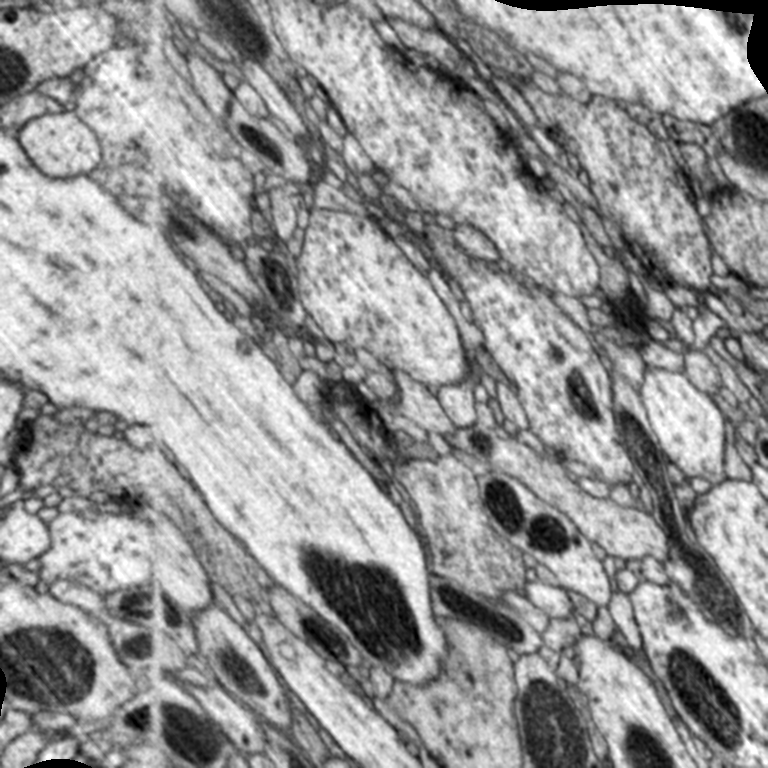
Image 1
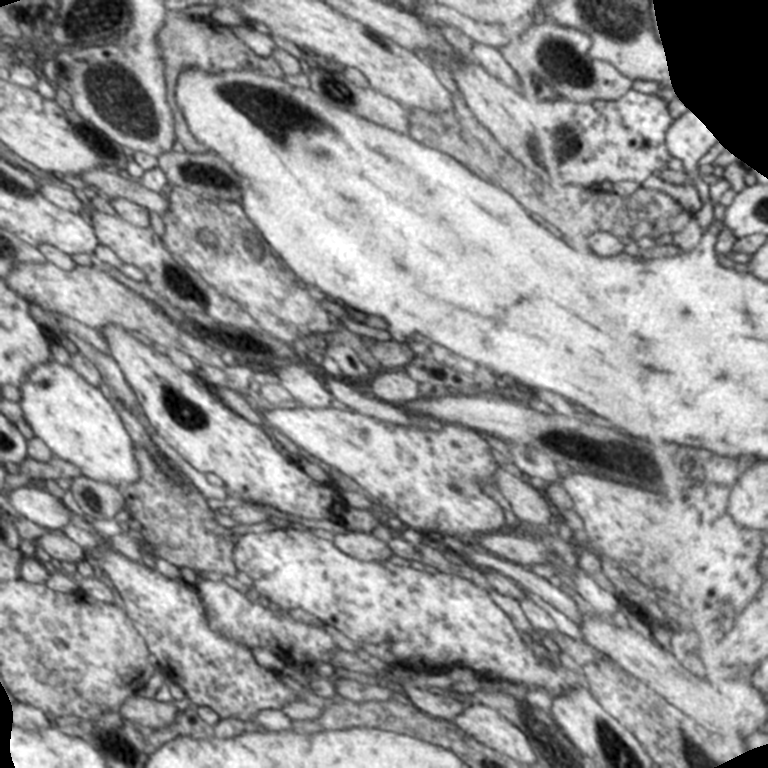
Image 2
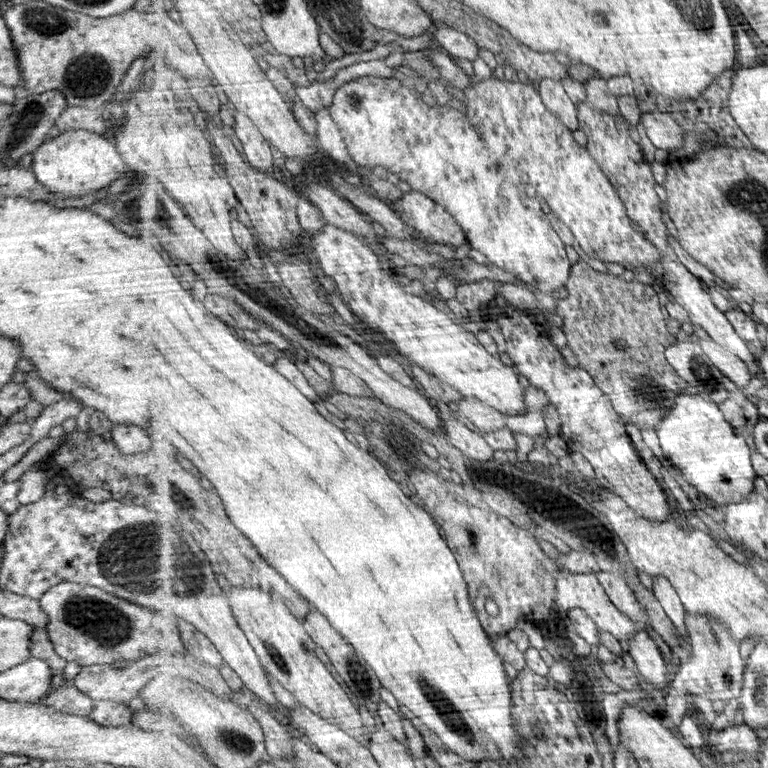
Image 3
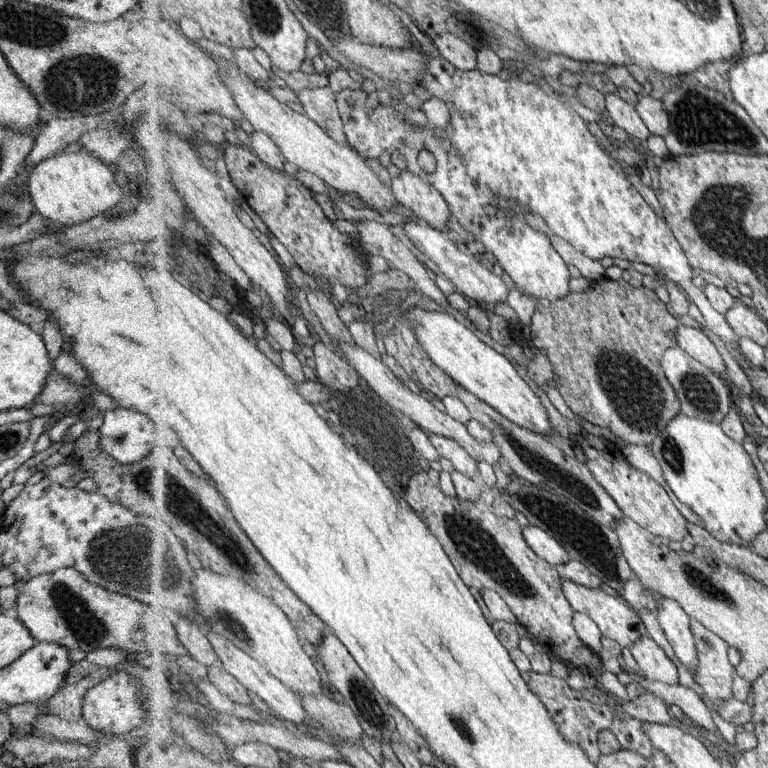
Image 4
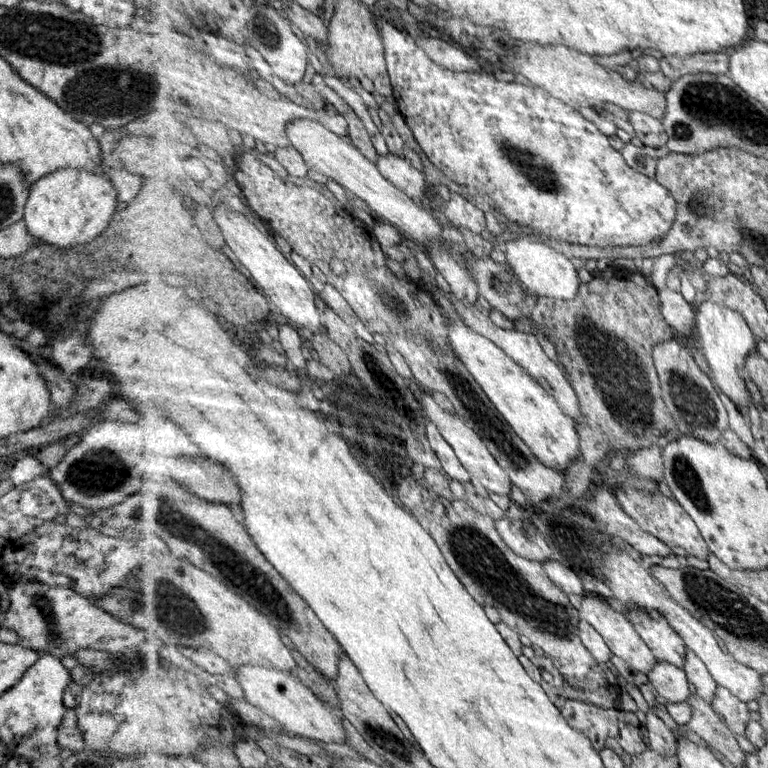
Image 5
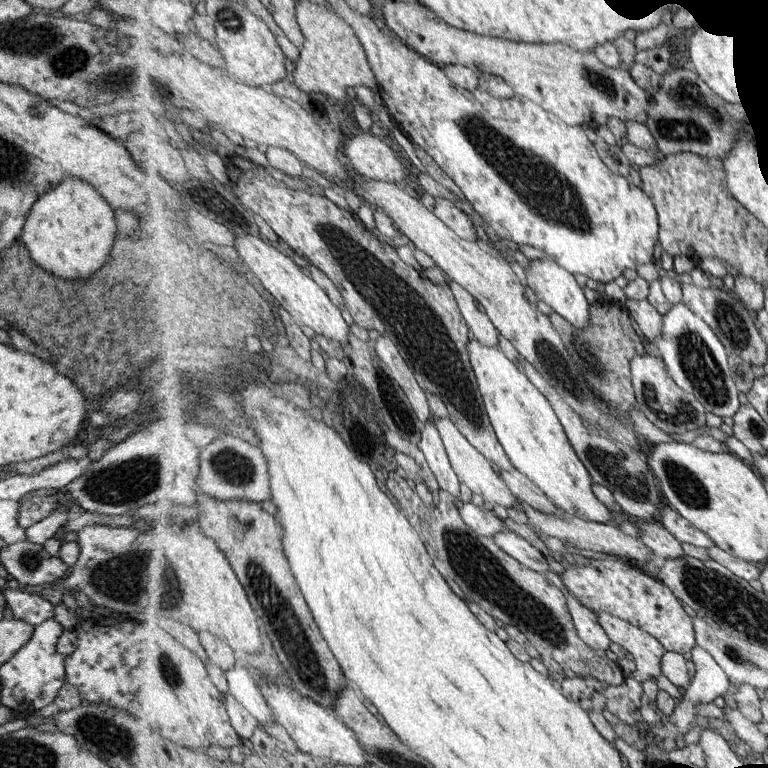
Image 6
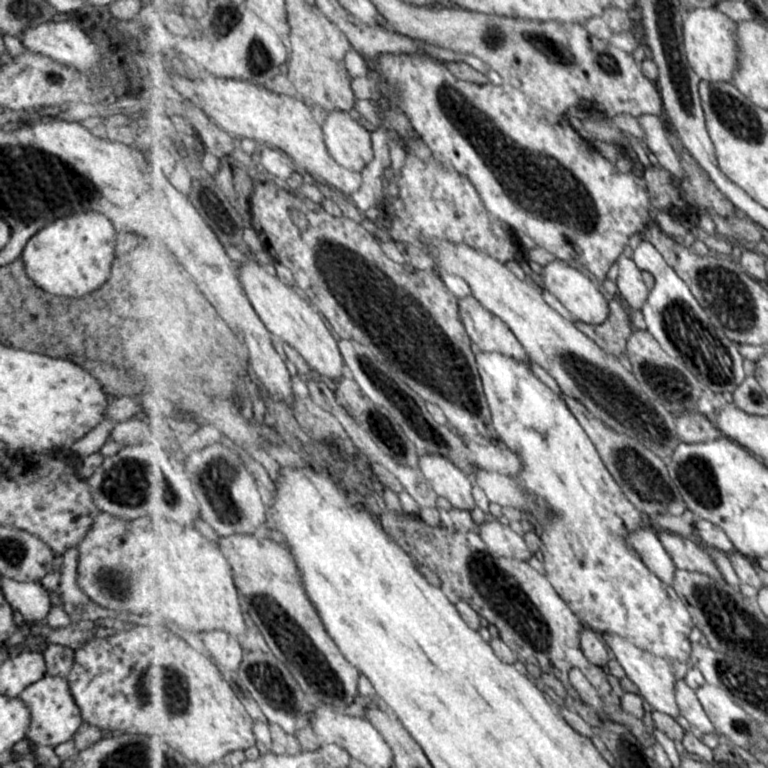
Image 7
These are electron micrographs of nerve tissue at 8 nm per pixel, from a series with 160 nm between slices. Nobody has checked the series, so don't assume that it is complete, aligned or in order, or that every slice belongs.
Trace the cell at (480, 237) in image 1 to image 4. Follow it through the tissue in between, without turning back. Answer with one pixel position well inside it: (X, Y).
(420, 198)

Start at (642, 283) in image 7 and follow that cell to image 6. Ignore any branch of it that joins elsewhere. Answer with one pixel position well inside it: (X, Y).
(649, 320)

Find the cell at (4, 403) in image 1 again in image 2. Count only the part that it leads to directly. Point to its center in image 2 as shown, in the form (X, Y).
(762, 208)

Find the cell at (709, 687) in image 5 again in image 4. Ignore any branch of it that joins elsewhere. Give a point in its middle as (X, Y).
(676, 622)

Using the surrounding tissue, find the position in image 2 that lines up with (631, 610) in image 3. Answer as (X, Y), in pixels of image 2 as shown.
(79, 226)

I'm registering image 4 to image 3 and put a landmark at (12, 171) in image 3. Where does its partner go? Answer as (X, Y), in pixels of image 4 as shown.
(13, 182)

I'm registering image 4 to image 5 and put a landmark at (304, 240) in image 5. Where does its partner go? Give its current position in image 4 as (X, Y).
(292, 243)

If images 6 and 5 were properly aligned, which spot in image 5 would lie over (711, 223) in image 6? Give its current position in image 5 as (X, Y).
(727, 201)

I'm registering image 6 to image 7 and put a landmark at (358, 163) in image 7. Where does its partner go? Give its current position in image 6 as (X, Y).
(364, 168)

